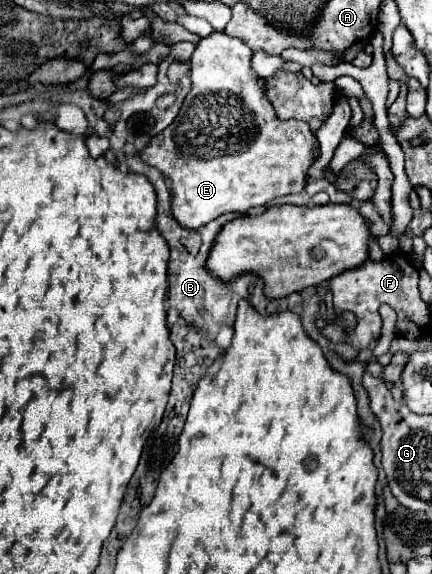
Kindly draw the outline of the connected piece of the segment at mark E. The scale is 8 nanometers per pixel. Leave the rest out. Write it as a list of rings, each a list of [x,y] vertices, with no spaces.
[[[210,34],[196,44],[192,62],[192,90],[184,98],[174,122],[154,136],[142,150],[144,162],[158,168],[172,182],[172,214],[184,228],[202,228],[226,212],[246,214],[250,208],[266,206],[278,196],[300,194],[306,186],[310,166],[318,160],[316,134],[302,120],[278,120],[272,104],[266,100],[264,80],[250,68],[252,50],[228,34]]]

